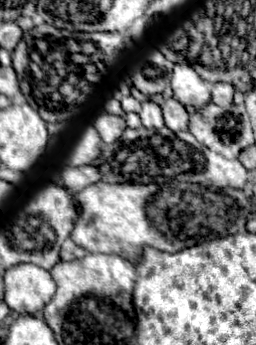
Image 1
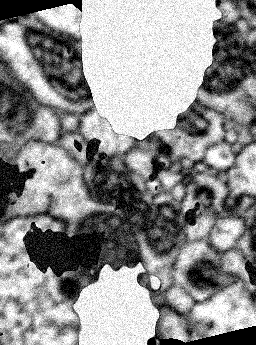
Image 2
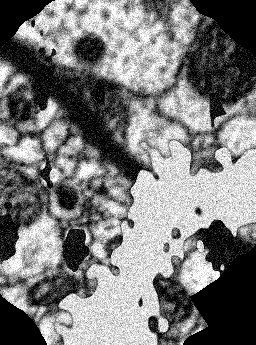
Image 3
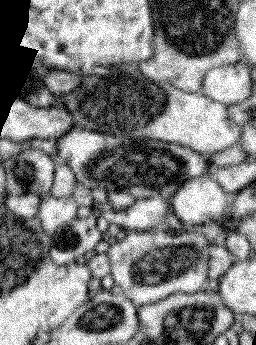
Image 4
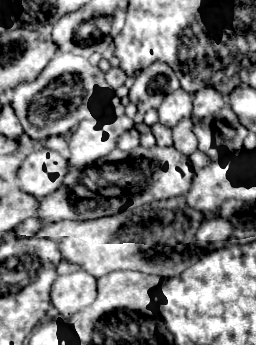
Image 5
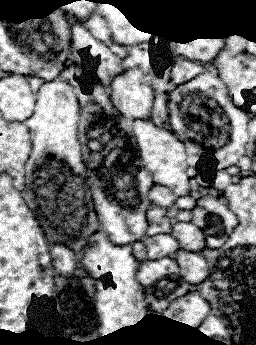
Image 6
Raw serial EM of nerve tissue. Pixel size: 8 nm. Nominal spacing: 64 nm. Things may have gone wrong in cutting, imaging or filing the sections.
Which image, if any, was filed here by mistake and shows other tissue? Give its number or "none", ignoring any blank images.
none

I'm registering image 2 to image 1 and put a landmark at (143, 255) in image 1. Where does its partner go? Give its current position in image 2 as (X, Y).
(60, 218)

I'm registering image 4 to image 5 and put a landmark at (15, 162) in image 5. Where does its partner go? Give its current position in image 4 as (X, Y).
(227, 222)

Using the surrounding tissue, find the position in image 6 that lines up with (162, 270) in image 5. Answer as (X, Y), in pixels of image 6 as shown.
(30, 186)

